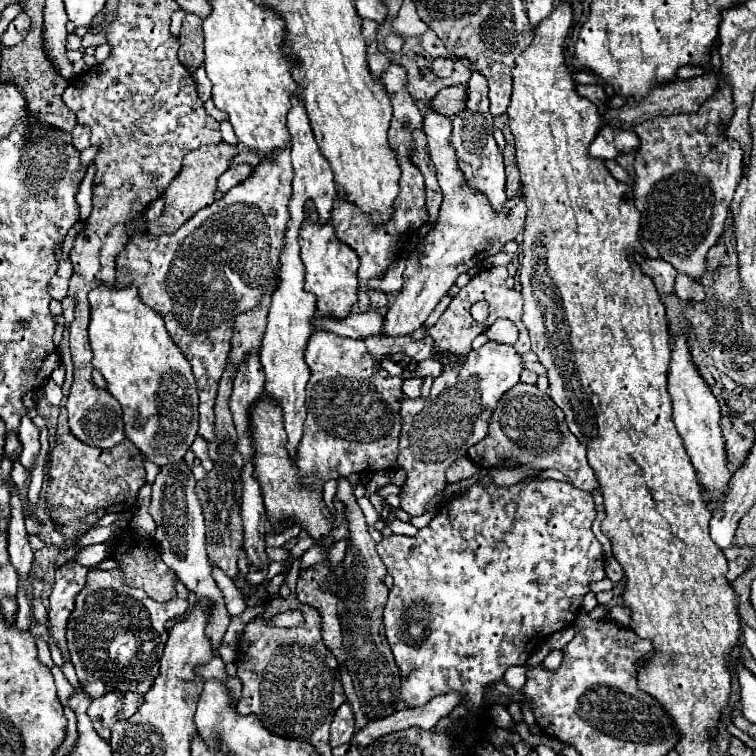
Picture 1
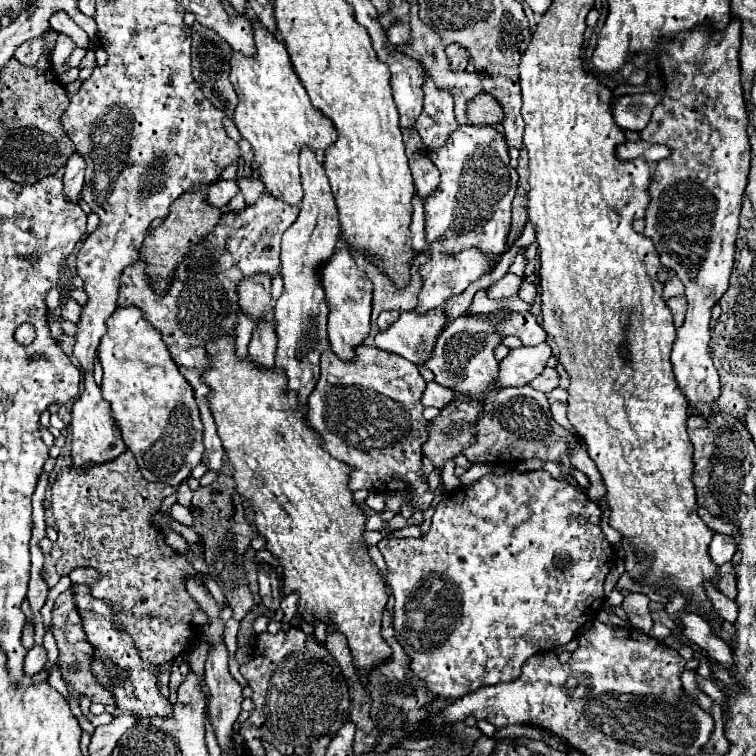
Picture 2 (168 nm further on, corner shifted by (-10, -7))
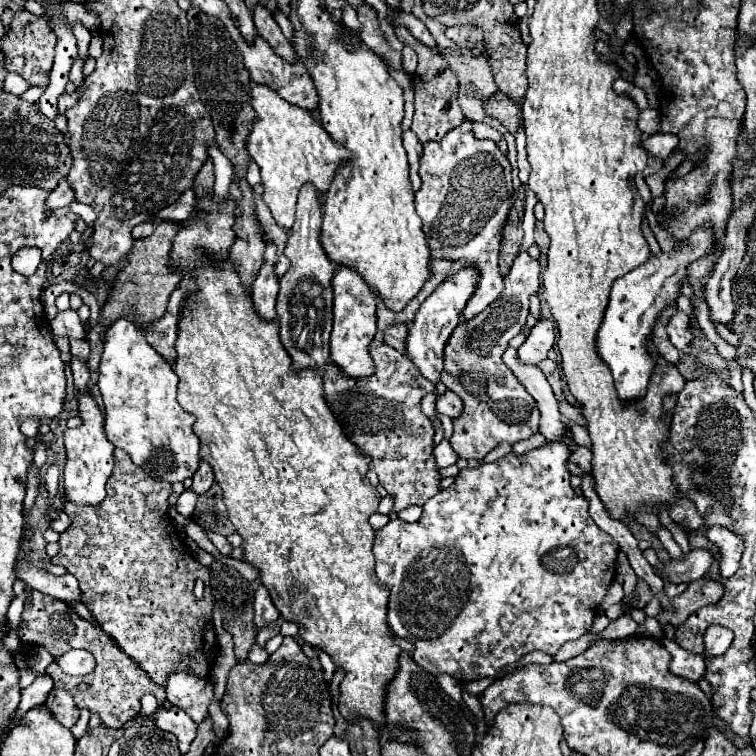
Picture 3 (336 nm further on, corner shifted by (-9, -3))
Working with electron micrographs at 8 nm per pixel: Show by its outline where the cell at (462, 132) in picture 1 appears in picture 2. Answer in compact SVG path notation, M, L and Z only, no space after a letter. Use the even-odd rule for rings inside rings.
M461 125L439 150L429 150L427 156L441 172L441 184L425 200L425 240L427 244L443 238L447 254L457 254L467 246L475 246L489 254L489 258L501 258L507 252L507 234L511 224L511 202L517 190L517 170L509 164L507 144L503 136L488 125Z

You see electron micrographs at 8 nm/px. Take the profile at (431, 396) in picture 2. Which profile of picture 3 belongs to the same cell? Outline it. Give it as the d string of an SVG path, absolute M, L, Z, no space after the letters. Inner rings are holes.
M446 390L444 394L436 394L436 412L456 418L462 412L462 400L450 390Z

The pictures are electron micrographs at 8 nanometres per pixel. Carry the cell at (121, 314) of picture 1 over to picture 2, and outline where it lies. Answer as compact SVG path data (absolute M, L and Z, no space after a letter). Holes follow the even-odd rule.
M137 306L117 308L105 322L107 332L99 344L103 366L103 398L111 404L121 438L133 452L143 478L177 486L201 462L203 424L193 396L193 388L179 374L161 334L143 320Z

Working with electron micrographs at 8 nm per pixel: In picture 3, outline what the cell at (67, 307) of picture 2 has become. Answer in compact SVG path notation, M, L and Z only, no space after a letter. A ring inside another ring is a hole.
M68 308L64 312L58 312L56 318L50 322L52 334L54 336L66 336L66 338L86 338L84 328L82 328L82 320L78 316L76 310Z

